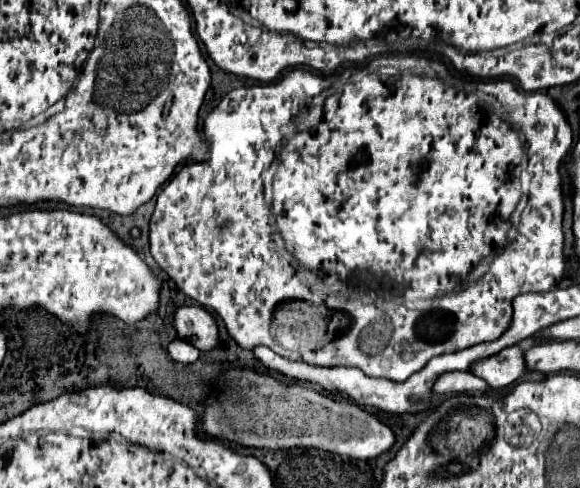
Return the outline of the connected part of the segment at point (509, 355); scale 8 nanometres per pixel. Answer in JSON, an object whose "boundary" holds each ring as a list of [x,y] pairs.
{"boundary":[[[518,345],[506,347],[498,355],[492,355],[490,359],[482,359],[482,363],[476,363],[474,367],[470,367],[470,371],[476,377],[484,379],[492,389],[508,387],[526,373],[522,349]]]}

